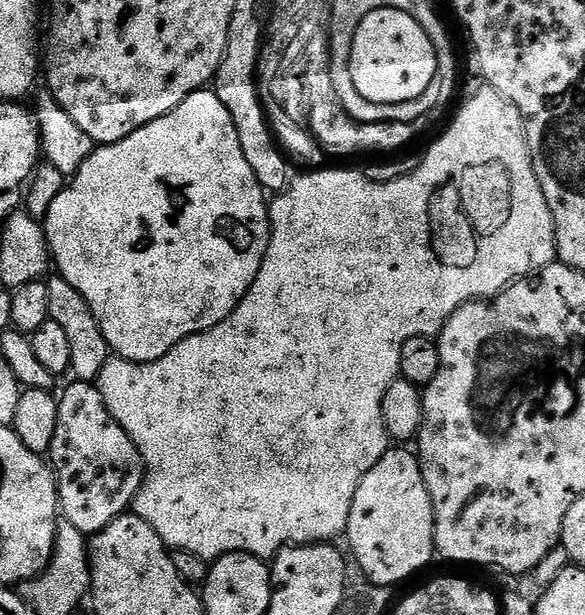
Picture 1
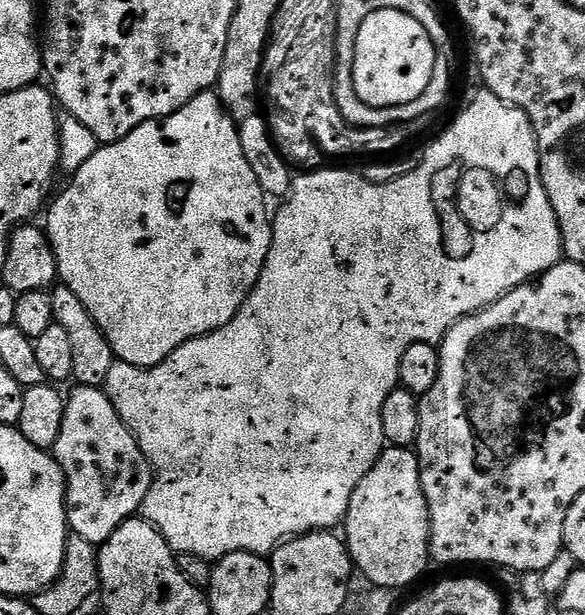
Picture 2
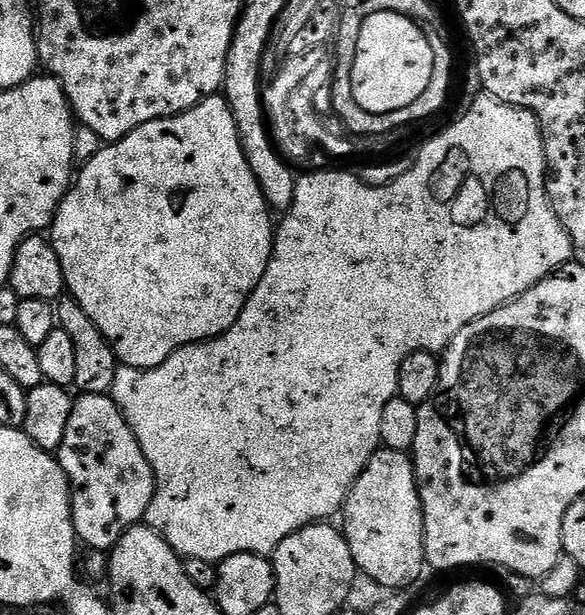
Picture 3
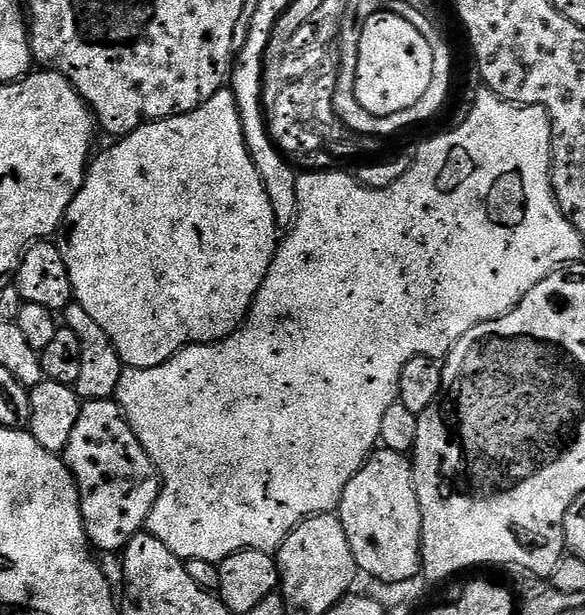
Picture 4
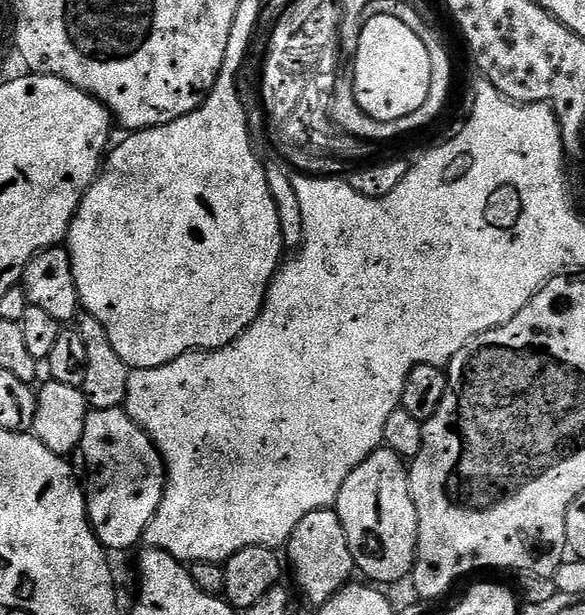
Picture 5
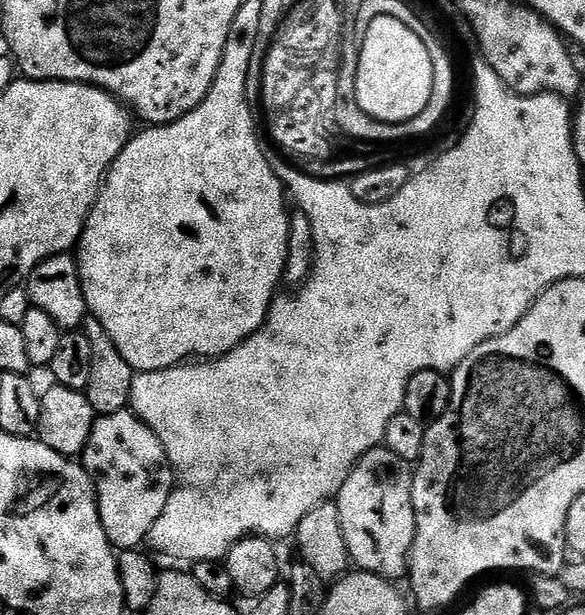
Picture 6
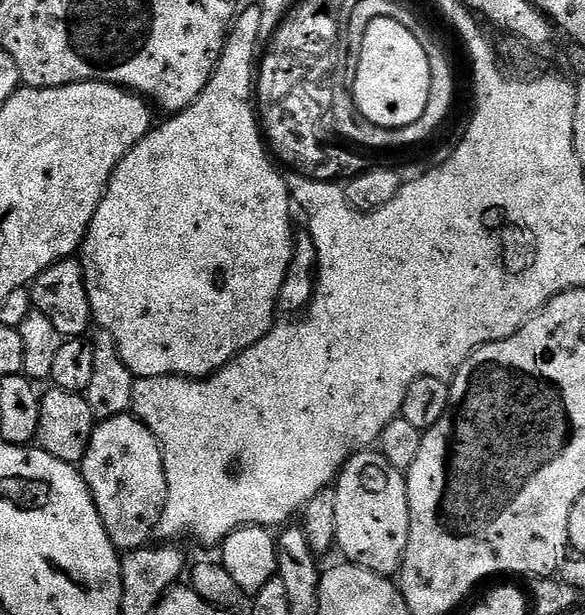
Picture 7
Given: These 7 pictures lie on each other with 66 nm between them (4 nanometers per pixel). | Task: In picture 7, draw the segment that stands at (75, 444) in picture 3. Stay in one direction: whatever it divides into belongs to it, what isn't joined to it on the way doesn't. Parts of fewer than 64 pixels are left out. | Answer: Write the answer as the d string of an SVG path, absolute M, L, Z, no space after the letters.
M132 414L99 421L93 427L82 471L112 545L121 553L145 547L153 539L168 497L164 455L156 436Z

